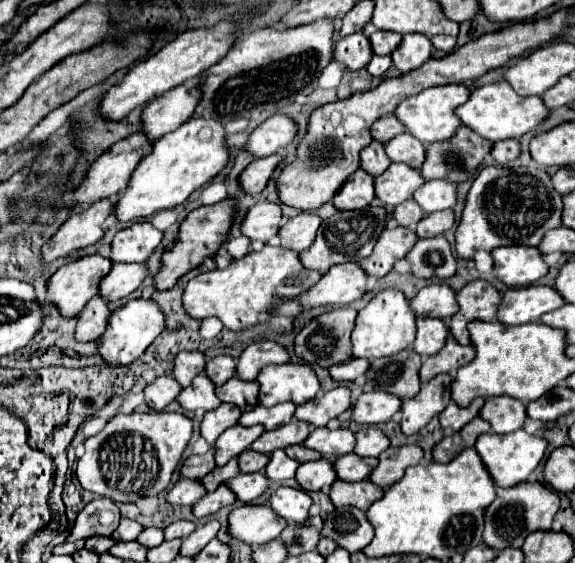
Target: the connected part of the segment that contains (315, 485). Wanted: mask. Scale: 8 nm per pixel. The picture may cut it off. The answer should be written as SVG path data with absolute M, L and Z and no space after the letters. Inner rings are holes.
M321 459L321 461L301 463L295 479L303 491L321 491L329 487L337 477L333 477L333 463Z

